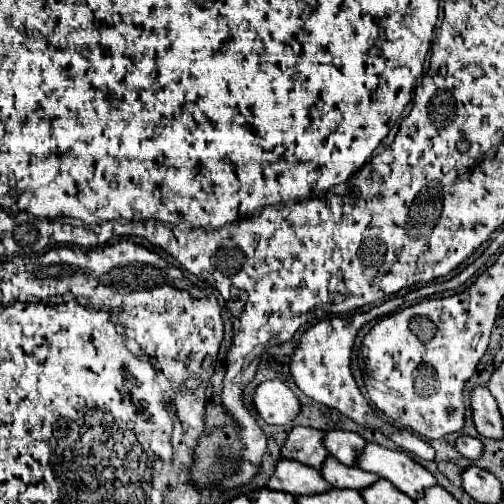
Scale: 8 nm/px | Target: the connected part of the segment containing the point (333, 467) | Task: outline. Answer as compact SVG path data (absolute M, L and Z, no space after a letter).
M331 456L325 458L321 476L333 488L351 488L351 490L361 490L379 480L377 474L367 474L367 472L359 470L357 466L343 466L337 458L331 458Z

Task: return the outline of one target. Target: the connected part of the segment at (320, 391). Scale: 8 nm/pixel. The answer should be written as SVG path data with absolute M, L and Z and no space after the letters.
M411 291L403 297L392 297L385 303L367 310L367 312L353 312L353 314L337 316L331 320L321 320L319 324L311 326L301 336L299 344L295 346L295 350L291 354L291 362L289 362L289 372L291 372L297 388L303 394L307 394L309 398L313 398L315 402L339 410L343 416L351 418L357 424L363 424L363 416L365 416L365 422L369 422L373 428L381 428L385 422L373 414L369 402L359 392L355 378L351 374L351 348L353 348L353 340L355 340L361 326L392 314L406 301L416 300L414 294L416 295L417 292Z

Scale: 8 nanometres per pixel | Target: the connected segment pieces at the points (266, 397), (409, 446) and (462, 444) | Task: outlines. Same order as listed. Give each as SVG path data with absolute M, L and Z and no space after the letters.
M281 380L261 382L253 394L253 406L267 424L289 424L299 414L299 400Z
M399 430L393 438L391 438L397 446L401 446L407 452L413 452L415 456L423 458L423 460L433 460L435 458L435 450L431 448L429 442L425 442L423 438L407 432L407 430Z
M459 436L455 440L455 448L457 452L461 452L465 458L479 458L483 454L483 444L479 438L471 438L471 436Z

